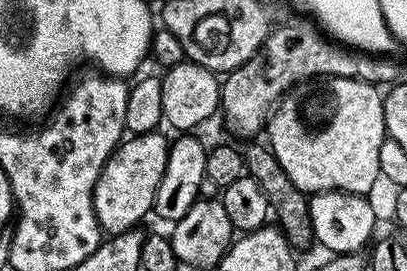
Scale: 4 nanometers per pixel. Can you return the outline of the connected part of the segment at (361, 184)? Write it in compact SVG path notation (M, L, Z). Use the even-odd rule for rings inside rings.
M325 78L319 84L293 89L281 98L266 127L267 145L278 164L282 164L286 176L294 180L299 190L309 196L320 194L324 190L371 195L376 182L381 181L378 152L386 137L384 100L381 91L376 91L374 87L372 82L364 82L361 78Z

